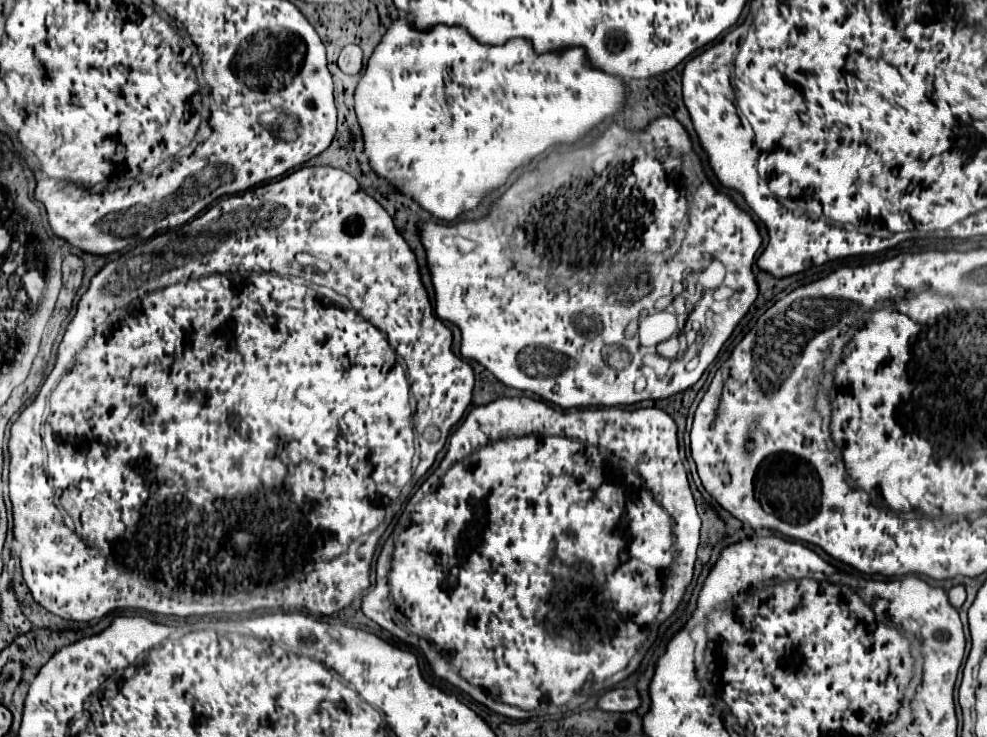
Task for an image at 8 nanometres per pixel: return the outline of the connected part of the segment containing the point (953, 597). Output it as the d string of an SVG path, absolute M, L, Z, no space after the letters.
M956 585L956 587L952 587L952 589L948 591L948 601L950 601L952 607L960 609L962 603L964 603L964 599L966 599L966 591L964 591L962 585Z

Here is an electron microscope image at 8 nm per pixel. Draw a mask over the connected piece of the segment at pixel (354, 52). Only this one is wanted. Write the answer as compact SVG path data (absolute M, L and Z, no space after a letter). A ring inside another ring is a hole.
M346 45L340 53L338 59L338 67L348 73L348 75L360 75L364 69L364 61L362 61L362 49L358 45Z

